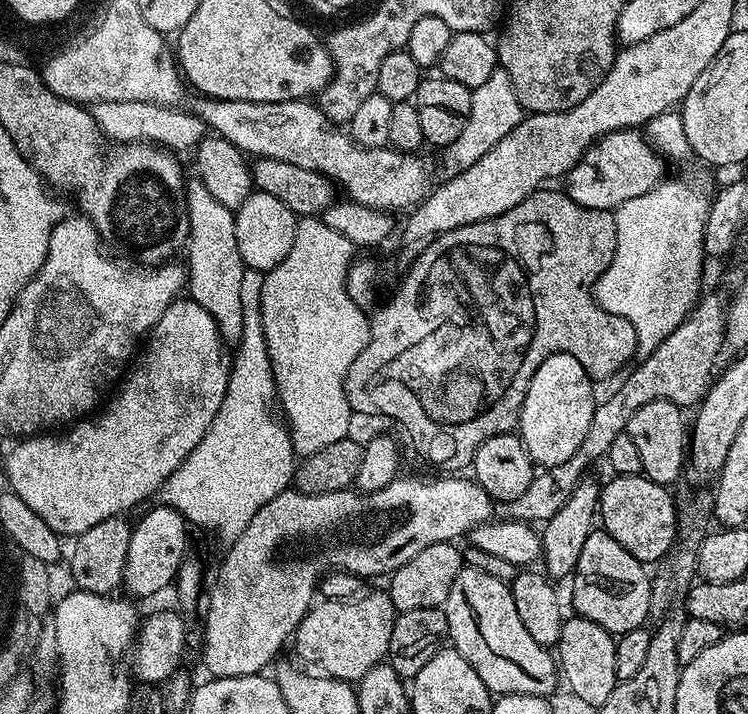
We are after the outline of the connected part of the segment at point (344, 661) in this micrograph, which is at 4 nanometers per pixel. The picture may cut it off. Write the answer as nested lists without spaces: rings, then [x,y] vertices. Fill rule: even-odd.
[[[387,591],[370,592],[351,600],[321,599],[309,608],[308,613],[302,618],[302,622],[296,627],[294,645],[296,644],[297,654],[306,663],[313,664],[313,669],[334,679],[358,682],[375,664],[381,663],[387,657],[390,634],[394,630],[394,622],[398,613],[392,605],[392,599],[389,598]]]

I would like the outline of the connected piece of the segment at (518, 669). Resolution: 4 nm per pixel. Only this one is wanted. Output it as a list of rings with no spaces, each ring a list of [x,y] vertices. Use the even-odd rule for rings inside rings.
[[[466,566],[458,578],[454,578],[454,586],[450,586],[443,610],[451,647],[462,654],[462,658],[466,658],[474,670],[478,670],[478,678],[482,678],[489,692],[500,696],[530,694],[551,697],[556,680],[558,684],[557,657],[534,642],[534,638],[530,638],[530,630],[522,626],[522,618],[518,618],[509,585],[491,574],[482,574],[482,570]]]

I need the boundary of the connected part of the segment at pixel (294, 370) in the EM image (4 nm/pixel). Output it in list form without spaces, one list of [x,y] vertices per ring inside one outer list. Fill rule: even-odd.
[[[301,217],[296,224],[294,245],[278,264],[265,273],[262,288],[262,326],[266,335],[276,384],[277,401],[283,412],[293,453],[300,458],[317,453],[349,435],[352,411],[345,396],[345,376],[354,358],[369,344],[372,325],[369,315],[346,290],[349,266],[356,247],[319,217]]]

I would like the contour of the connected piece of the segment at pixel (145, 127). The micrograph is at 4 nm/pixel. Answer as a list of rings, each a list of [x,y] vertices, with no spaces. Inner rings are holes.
[[[102,102],[91,105],[90,111],[100,131],[109,141],[122,144],[149,144],[167,148],[173,153],[181,154],[195,149],[206,135],[206,125],[198,119],[196,113],[177,106],[167,108],[164,104],[150,102]]]

